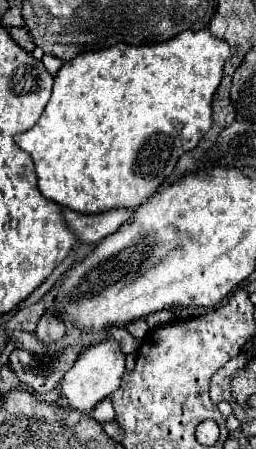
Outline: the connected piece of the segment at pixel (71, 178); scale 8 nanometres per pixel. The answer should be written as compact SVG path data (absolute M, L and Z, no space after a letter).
M207 28L205 30L185 30L181 34L177 34L177 38L171 38L167 42L159 42L159 44L149 44L149 46L129 46L129 44L115 44L107 50L99 50L99 52L85 52L79 54L77 58L65 62L61 66L61 70L55 74L55 84L53 84L53 94L51 100L47 102L41 118L37 120L37 124L23 132L17 134L17 146L21 150L25 150L35 164L35 172L37 172L37 180L39 180L39 190L45 198L67 206L75 212L81 214L93 214L93 212L105 212L117 206L131 206L137 208L143 202L147 202L147 198L151 198L169 178L169 174L173 172L177 160L193 150L197 146L197 142L203 138L203 134L211 128L211 100L213 100L213 92L217 90L221 78L223 78L223 62L229 56L229 44L215 38Z

